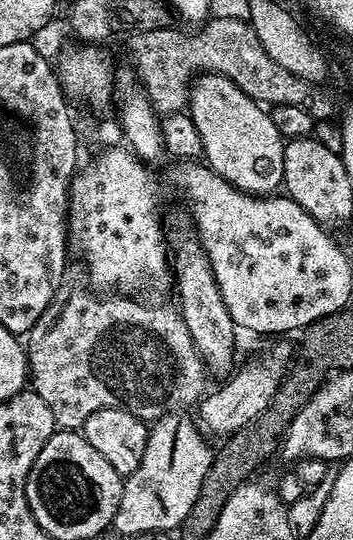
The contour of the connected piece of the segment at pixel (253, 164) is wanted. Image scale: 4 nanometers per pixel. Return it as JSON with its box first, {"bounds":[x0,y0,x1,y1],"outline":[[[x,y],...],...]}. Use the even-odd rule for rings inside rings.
{"bounds":[187,73,286,197],"outline":[[[201,73],[189,88],[187,114],[199,129],[204,162],[231,186],[247,195],[268,197],[284,184],[283,149],[286,140],[275,129],[272,114],[225,75]]]}

